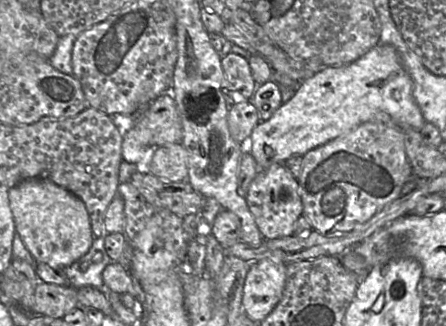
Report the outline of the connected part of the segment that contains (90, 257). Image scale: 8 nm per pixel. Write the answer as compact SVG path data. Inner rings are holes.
M94 237L89 251L80 260L65 267L64 272L75 289L90 286L107 296L110 289L104 285L102 272L111 262L112 259L105 251L103 237Z

